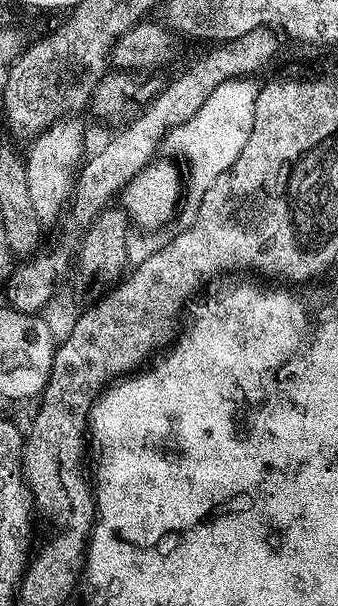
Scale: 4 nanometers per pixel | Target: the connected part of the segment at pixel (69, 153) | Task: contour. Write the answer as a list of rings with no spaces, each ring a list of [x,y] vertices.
[[[61,120],[48,129],[40,131],[31,139],[32,142],[24,154],[26,164],[26,180],[30,183],[30,201],[34,204],[34,212],[38,212],[41,220],[59,219],[72,197],[72,188],[76,184],[76,175],[80,173],[84,154],[84,126],[80,122]]]

